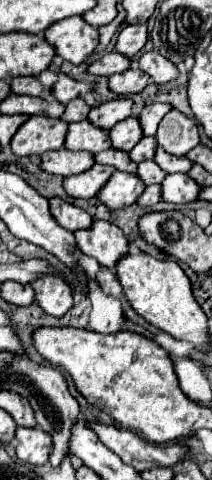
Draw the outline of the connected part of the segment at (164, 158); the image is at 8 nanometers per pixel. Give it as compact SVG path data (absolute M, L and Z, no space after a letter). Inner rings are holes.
M158 147L154 161L156 161L166 173L178 173L178 171L188 173L188 171L192 169L192 165L194 165L194 163L190 163L188 157L174 157L174 155L166 153L162 147Z

